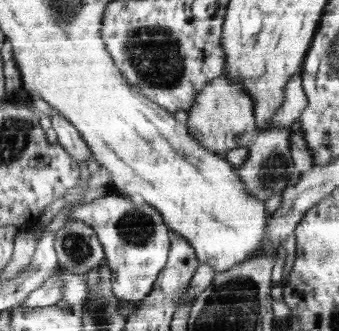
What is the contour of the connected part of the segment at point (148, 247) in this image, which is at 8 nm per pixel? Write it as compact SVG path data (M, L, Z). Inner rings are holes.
M111 190L90 203L75 205L69 216L71 220L85 222L96 231L106 262L111 267L114 293L119 300L141 302L146 299L166 267L172 247L171 230L159 209L145 199L130 198Z

